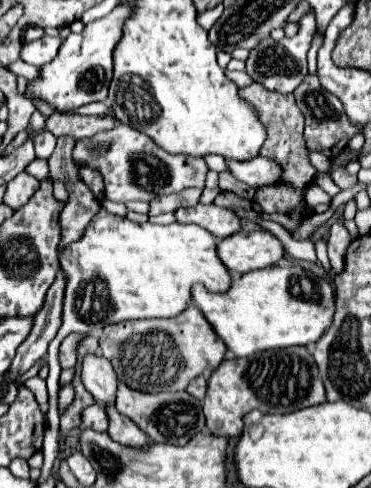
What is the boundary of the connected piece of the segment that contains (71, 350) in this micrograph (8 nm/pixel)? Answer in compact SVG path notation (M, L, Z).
M69 334L61 348L59 348L59 362L61 362L61 368L73 368L75 362L77 362L77 346L79 342L85 338L85 334Z

